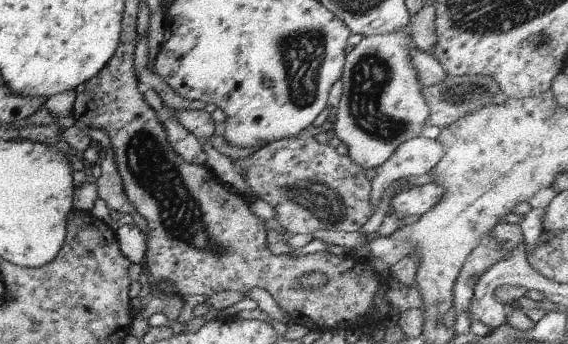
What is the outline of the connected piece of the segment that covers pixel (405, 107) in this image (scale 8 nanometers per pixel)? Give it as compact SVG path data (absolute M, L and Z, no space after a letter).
M412 21L406 28L394 34L379 34L363 37L361 42L346 55L342 73L343 92L337 106L334 133L348 147L348 155L361 169L370 173L371 169L382 166L398 148L400 143L417 137L426 125L430 107L422 94L423 85L410 60L412 48Z

